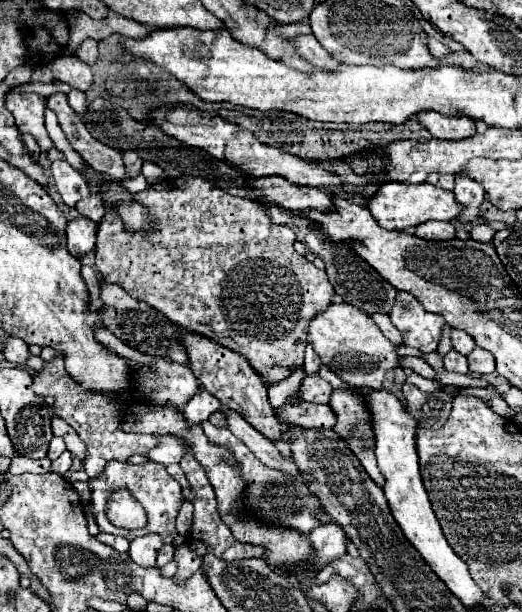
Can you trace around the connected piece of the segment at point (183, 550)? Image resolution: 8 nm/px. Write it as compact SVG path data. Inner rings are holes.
M187 544L179 546L175 550L175 560L177 560L177 572L175 572L175 578L181 582L185 578L189 578L191 574L195 574L201 566L201 558L197 554L193 554L193 550L189 550Z

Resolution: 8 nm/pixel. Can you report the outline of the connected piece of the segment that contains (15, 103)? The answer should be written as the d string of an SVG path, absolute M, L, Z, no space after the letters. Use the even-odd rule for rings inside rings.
M9 94L7 108L13 114L19 132L31 134L37 140L41 152L47 152L53 148L53 140L49 138L49 134L45 130L45 122L43 122L45 102L41 96L37 96L37 94L31 94L31 96L29 94Z

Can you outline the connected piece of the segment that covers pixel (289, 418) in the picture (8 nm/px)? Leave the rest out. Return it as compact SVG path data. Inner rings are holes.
M289 402L275 410L275 416L285 426L295 428L309 428L309 430L323 430L335 424L333 410L327 404L311 404L311 402Z

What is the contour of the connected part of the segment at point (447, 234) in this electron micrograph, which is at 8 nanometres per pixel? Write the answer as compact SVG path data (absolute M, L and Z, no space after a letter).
M423 222L415 228L415 236L425 240L449 240L455 238L455 228L451 222Z

